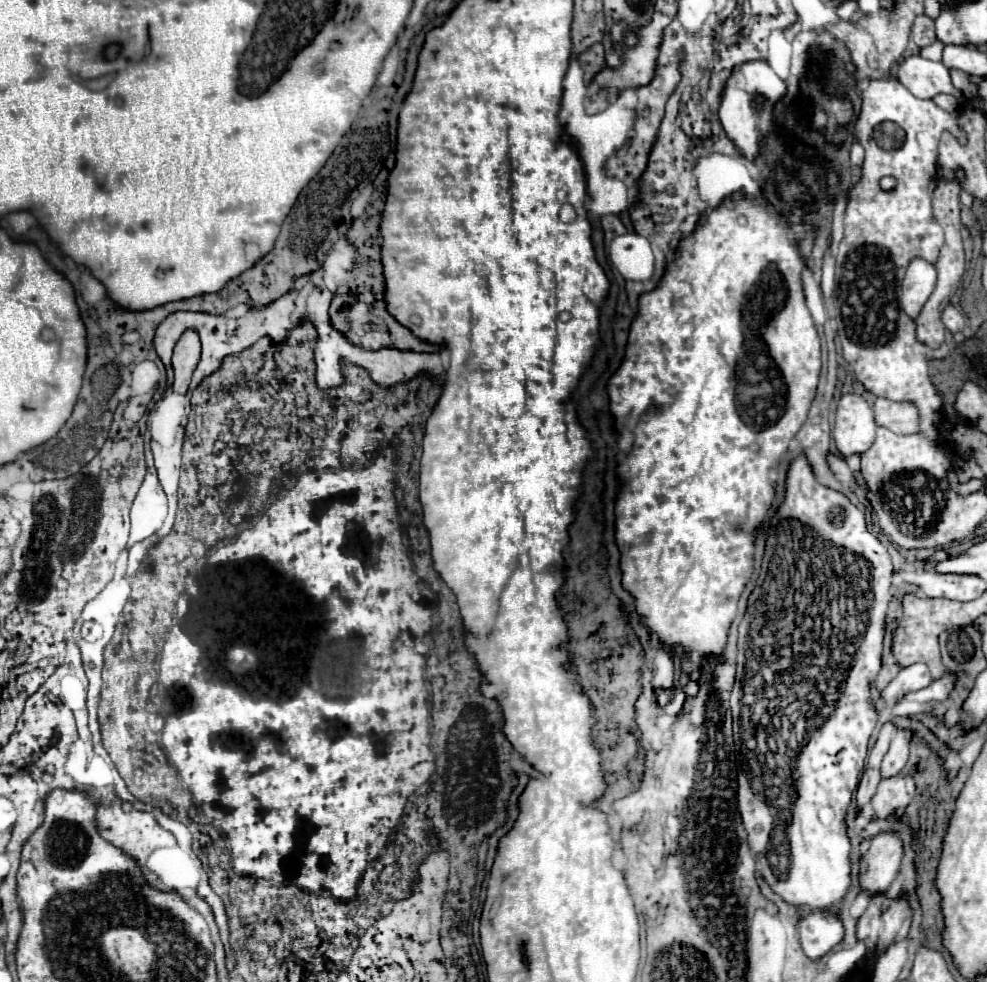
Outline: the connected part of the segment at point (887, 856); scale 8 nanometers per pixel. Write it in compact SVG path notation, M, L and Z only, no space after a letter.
M895 831L881 833L873 837L867 853L861 859L861 889L867 889L869 893L885 893L903 859L903 841Z

